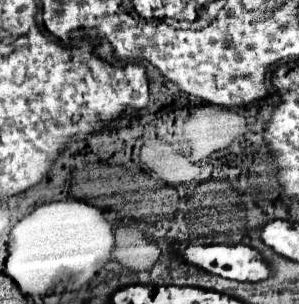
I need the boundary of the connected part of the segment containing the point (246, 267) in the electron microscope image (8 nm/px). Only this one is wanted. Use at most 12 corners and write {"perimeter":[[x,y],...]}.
{"perimeter":[[175,243],[183,261],[207,273],[257,283],[271,277],[247,245]]}

